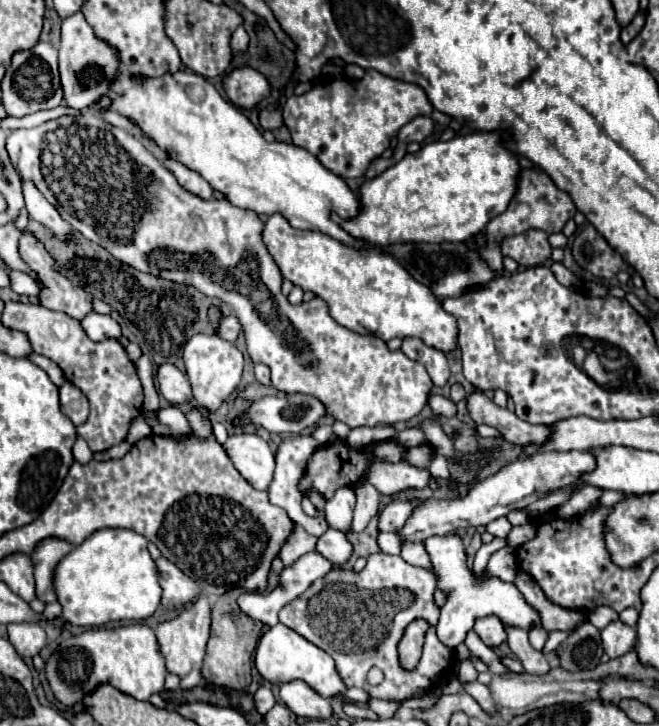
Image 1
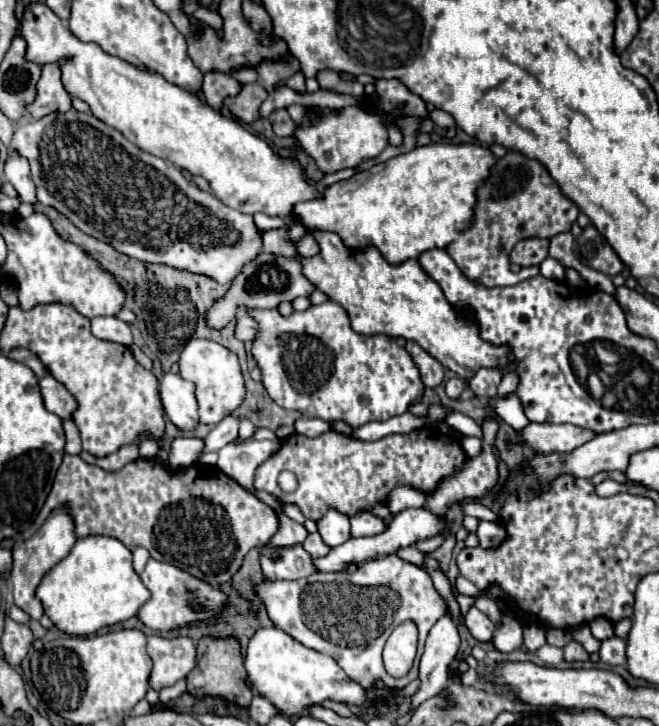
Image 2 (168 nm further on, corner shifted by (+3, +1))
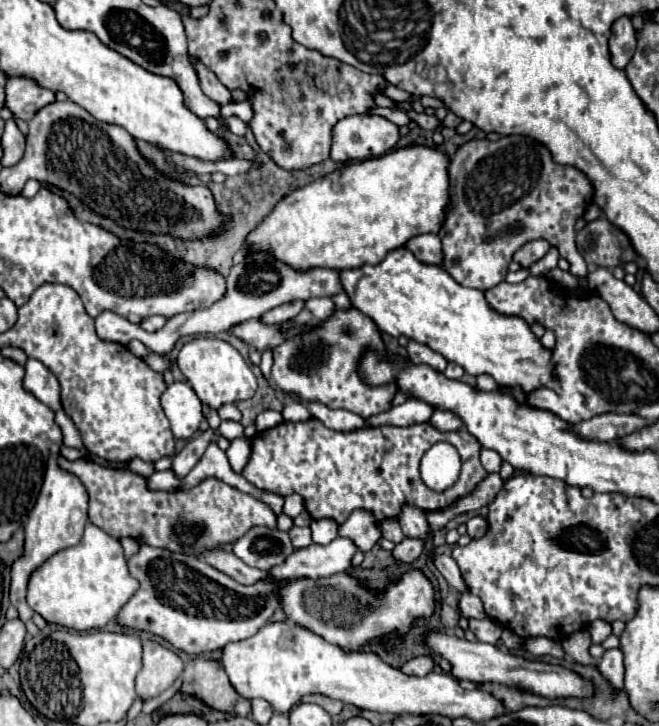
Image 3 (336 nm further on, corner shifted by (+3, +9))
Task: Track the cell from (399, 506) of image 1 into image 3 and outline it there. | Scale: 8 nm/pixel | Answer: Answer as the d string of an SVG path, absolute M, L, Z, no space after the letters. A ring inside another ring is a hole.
M356 509L348 517L348 521L340 525L338 533L342 537L350 537L358 545L360 551L370 551L374 547L374 543L382 537L378 519L364 509Z

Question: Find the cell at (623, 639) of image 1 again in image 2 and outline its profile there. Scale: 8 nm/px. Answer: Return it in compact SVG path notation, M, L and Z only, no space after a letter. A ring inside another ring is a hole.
M610 637L602 641L600 661L608 665L626 665L626 643L620 637Z

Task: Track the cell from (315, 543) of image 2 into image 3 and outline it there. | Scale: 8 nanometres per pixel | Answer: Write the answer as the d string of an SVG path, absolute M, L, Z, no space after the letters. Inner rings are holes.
M294 527L294 529L290 529L290 539L292 539L292 545L296 549L302 549L302 547L312 545L310 527Z

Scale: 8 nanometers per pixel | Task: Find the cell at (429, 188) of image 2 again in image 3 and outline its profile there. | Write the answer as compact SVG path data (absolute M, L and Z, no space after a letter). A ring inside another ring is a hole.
M408 145L382 157L352 163L336 175L324 175L286 195L246 241L250 243L250 249L270 251L280 261L294 265L294 269L328 267L340 271L358 269L366 263L376 265L390 251L404 247L408 239L422 233L438 233L442 229L446 221L446 207L450 203L448 167L450 155L438 147L426 145Z

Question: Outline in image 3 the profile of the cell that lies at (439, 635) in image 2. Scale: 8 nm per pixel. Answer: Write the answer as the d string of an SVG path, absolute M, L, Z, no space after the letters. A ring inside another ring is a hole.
M420 655L420 657L410 659L408 663L404 663L402 671L404 671L406 675L424 677L424 675L428 675L434 667L436 667L436 663L434 663L434 657L432 657L432 655Z

